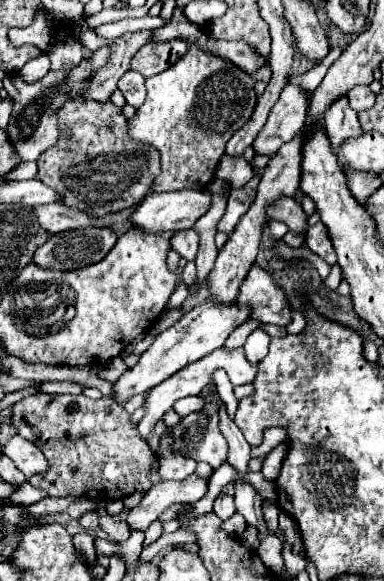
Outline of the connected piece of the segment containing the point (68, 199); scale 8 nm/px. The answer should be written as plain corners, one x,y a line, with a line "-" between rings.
72,100
58,112
60,130
70,128
72,138
60,134
60,140
38,158
38,180
58,188
64,204
88,210
94,216
106,216
132,208
144,200
152,180
160,174
160,152
148,144
130,138
128,118
122,108
96,100

